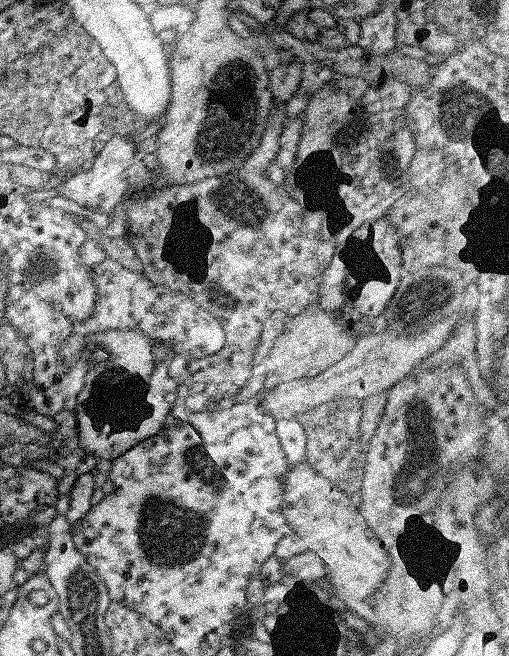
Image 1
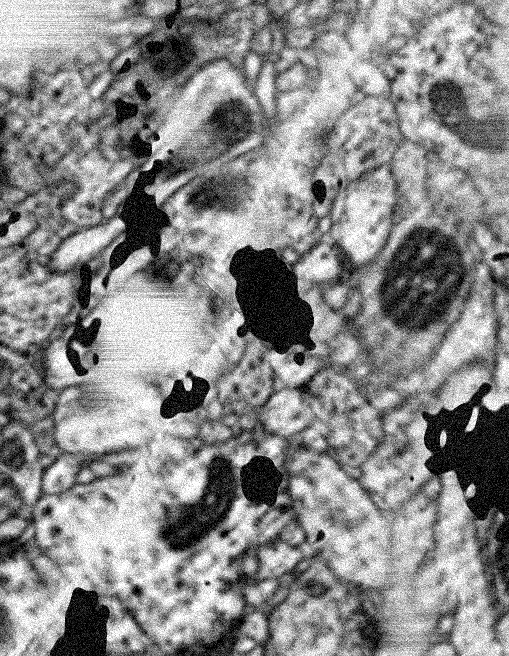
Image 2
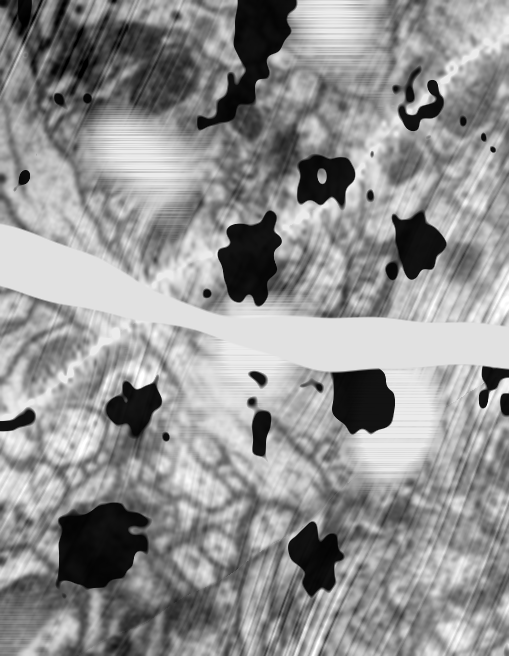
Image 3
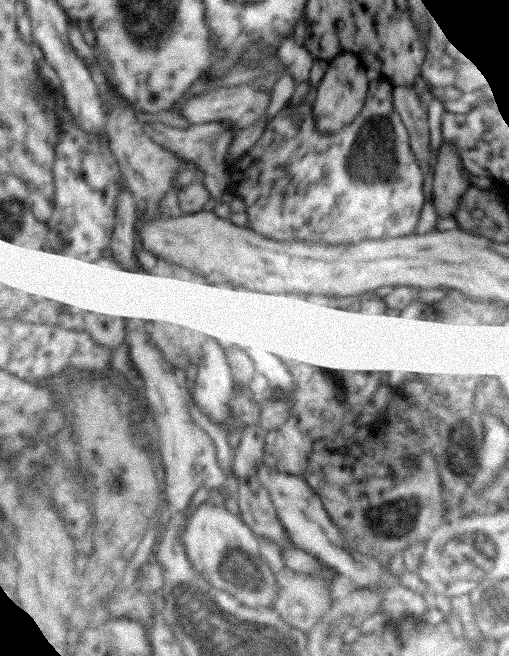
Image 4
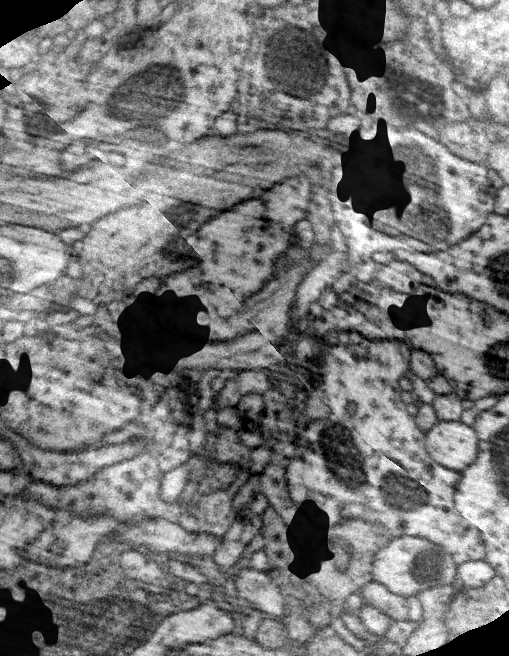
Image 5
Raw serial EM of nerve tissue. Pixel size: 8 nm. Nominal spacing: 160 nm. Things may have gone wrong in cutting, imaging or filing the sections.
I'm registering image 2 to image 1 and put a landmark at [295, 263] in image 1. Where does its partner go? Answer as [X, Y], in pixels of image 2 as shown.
[285, 223]

